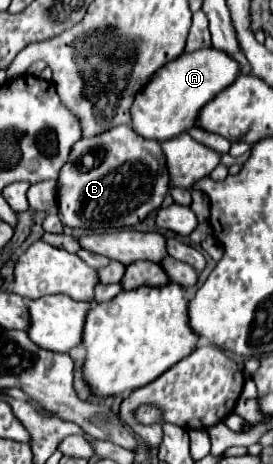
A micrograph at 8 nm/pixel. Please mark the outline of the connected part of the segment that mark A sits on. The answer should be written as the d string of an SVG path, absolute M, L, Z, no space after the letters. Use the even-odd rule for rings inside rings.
M202 48L190 54L184 52L176 60L156 70L154 78L150 78L142 92L136 94L136 100L130 108L132 130L142 138L158 142L182 134L184 130L194 126L200 108L208 100L212 100L220 90L224 90L230 82L234 82L238 74L240 74L238 62L220 50Z

